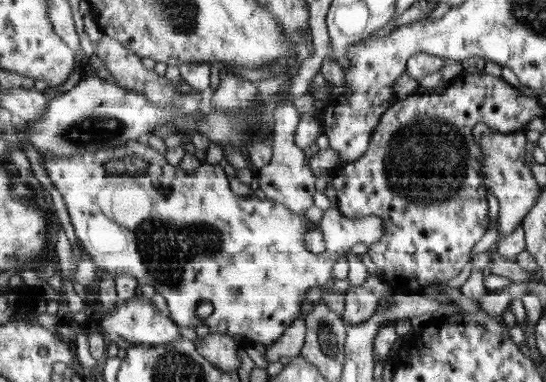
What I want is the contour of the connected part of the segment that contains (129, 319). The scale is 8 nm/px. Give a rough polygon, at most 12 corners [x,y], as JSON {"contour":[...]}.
{"contour":[[149,297],[119,301],[101,321],[133,345],[181,339]]}

